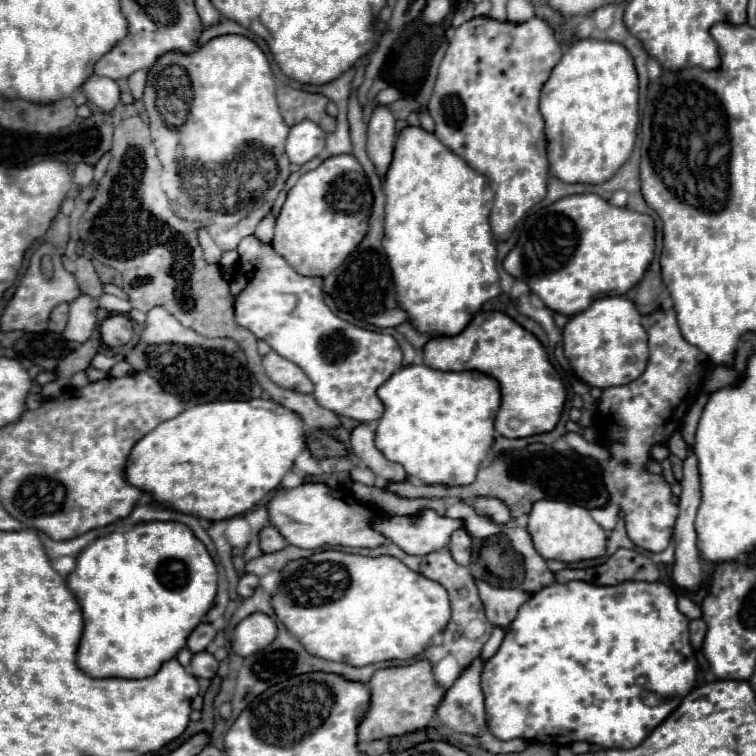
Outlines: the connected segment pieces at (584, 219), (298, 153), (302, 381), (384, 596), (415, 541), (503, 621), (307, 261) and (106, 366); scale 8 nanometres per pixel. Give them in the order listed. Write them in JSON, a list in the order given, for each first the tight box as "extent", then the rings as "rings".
[{"extent":[504,193,654,315],"rings":[[[594,193],[570,195],[522,221],[518,243],[506,255],[504,269],[526,281],[552,311],[576,315],[594,299],[628,293],[642,279],[654,259],[654,233],[650,215],[614,207]]]},{"extent":[286,119,326,165],"rings":[[[306,119],[290,127],[286,139],[286,155],[290,157],[290,163],[304,165],[324,151],[324,141],[326,133],[316,123],[310,123]]]},{"extent":[262,351,314,393],"rings":[[[270,351],[268,355],[264,355],[262,367],[264,367],[268,379],[284,389],[294,389],[300,393],[312,393],[312,389],[314,389],[314,385],[306,377],[306,373],[296,363],[290,363],[288,359],[280,357],[276,351]]]},{"extent":[272,551,450,667],"rings":[[[322,551],[308,559],[290,561],[282,569],[282,583],[272,597],[272,607],[276,617],[294,637],[298,637],[310,655],[350,663],[354,667],[392,659],[414,659],[450,621],[448,593],[440,583],[418,575],[396,557],[362,557],[342,551]]]},{"extent":[374,509,464,555],"rings":[[[426,509],[420,515],[388,517],[374,523],[382,535],[396,543],[408,555],[428,555],[444,549],[456,529],[464,527],[464,519],[448,519]]]},{"extent":[476,581,528,629],"rings":[[[476,581],[478,591],[480,591],[480,599],[484,603],[486,609],[486,617],[494,627],[500,629],[508,629],[510,623],[514,621],[520,605],[524,601],[528,601],[526,591],[522,589],[498,589],[498,587],[490,587],[484,581]]]},{"extent":[272,155,374,277],"rings":[[[334,155],[314,171],[304,173],[288,191],[282,213],[276,219],[272,247],[300,275],[326,277],[336,271],[364,239],[372,203],[374,197],[362,165],[354,155]]]},{"extent":[92,353,120,373],"rings":[[[98,353],[94,359],[92,359],[92,367],[108,373],[112,369],[112,365],[116,365],[120,361],[120,355],[114,353],[114,355],[104,355],[104,353]]]}]

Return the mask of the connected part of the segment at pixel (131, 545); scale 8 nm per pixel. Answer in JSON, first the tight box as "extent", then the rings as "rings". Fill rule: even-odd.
{"extent":[68,521,218,679],"rings":[[[178,521],[140,523],[140,525],[136,525],[134,529],[130,529],[126,533],[110,533],[106,537],[96,539],[92,545],[88,545],[78,555],[76,569],[68,575],[68,587],[80,599],[80,607],[82,607],[82,615],[84,615],[84,633],[82,633],[82,639],[80,639],[80,647],[78,647],[78,655],[76,655],[76,665],[84,673],[88,673],[90,677],[126,677],[126,679],[152,677],[154,673],[158,673],[158,669],[162,667],[164,661],[170,661],[170,659],[174,659],[178,655],[178,651],[186,645],[188,635],[204,619],[204,615],[208,613],[208,609],[212,607],[214,597],[216,597],[216,581],[218,581],[218,571],[216,571],[216,565],[214,565],[208,549],[192,533],[192,529],[188,529],[186,525],[182,525]]]}

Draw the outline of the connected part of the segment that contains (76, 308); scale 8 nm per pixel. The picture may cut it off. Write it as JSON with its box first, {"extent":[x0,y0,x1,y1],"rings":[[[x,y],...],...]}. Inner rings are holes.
{"extent":[62,295,98,343],"rings":[[[80,295],[78,299],[74,299],[70,303],[68,325],[62,335],[74,343],[88,341],[96,329],[96,311],[98,311],[98,303],[92,297]]]}

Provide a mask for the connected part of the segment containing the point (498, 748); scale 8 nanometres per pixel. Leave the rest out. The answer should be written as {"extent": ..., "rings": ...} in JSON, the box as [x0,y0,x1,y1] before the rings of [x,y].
{"extent":[438,659,528,753],"rings":[[[476,659],[460,677],[450,691],[446,691],[446,699],[442,699],[442,707],[438,709],[440,721],[450,727],[454,733],[468,733],[468,735],[478,735],[478,745],[486,747],[486,751],[494,753],[518,753],[528,747],[528,741],[524,739],[512,739],[512,741],[500,741],[496,739],[488,727],[486,727],[486,717],[484,717],[484,695],[480,691],[480,673],[482,673],[482,661]]]}

